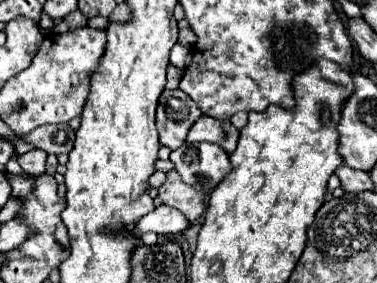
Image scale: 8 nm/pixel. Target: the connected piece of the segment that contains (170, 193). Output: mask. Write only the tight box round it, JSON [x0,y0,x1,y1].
[159,170,205,224]

